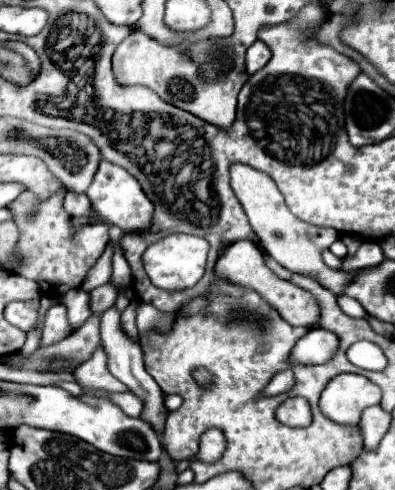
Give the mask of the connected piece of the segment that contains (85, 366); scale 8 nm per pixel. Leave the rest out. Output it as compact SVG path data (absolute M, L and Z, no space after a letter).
M98 347L96 353L88 359L88 363L82 363L74 377L78 379L80 387L84 391L92 391L92 389L104 389L104 391L128 391L128 387L118 381L116 377L112 377L112 373L108 373L106 367L106 357L104 357L104 349Z

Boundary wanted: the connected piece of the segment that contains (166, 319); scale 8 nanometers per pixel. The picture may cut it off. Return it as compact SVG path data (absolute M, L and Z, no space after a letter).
M140 303L136 308L136 325L139 330L139 337L151 329L166 333L172 327L172 317L166 313L160 313L150 304Z

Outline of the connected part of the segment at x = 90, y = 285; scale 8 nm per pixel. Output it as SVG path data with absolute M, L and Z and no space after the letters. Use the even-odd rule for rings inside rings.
M109 245L94 267L88 271L86 279L82 282L82 289L84 291L92 291L92 289L110 281L112 275L112 257L113 249Z

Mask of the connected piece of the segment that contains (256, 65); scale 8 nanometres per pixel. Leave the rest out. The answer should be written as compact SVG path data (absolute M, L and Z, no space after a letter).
M256 41L254 45L248 47L248 53L246 53L246 71L250 75L260 71L270 61L270 57L272 57L270 49L262 41Z

